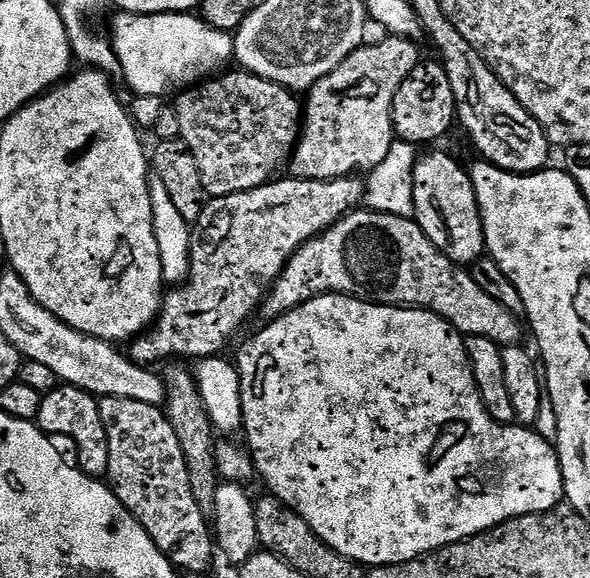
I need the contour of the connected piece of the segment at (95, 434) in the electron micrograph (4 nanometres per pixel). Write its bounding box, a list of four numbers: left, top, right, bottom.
[36,386,109,478]

